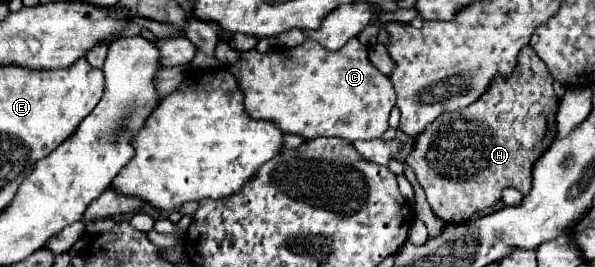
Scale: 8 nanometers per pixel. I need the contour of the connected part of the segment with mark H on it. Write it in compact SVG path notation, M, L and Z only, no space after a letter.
M529 46L519 52L519 66L515 70L515 76L493 82L491 90L487 90L479 102L467 106L467 110L441 114L441 118L431 122L431 126L427 126L427 130L415 140L413 152L407 156L407 164L423 186L431 210L443 222L467 222L475 212L483 212L497 204L505 188L517 188L521 194L531 192L533 166L557 136L555 114L559 98L553 92L553 76Z

